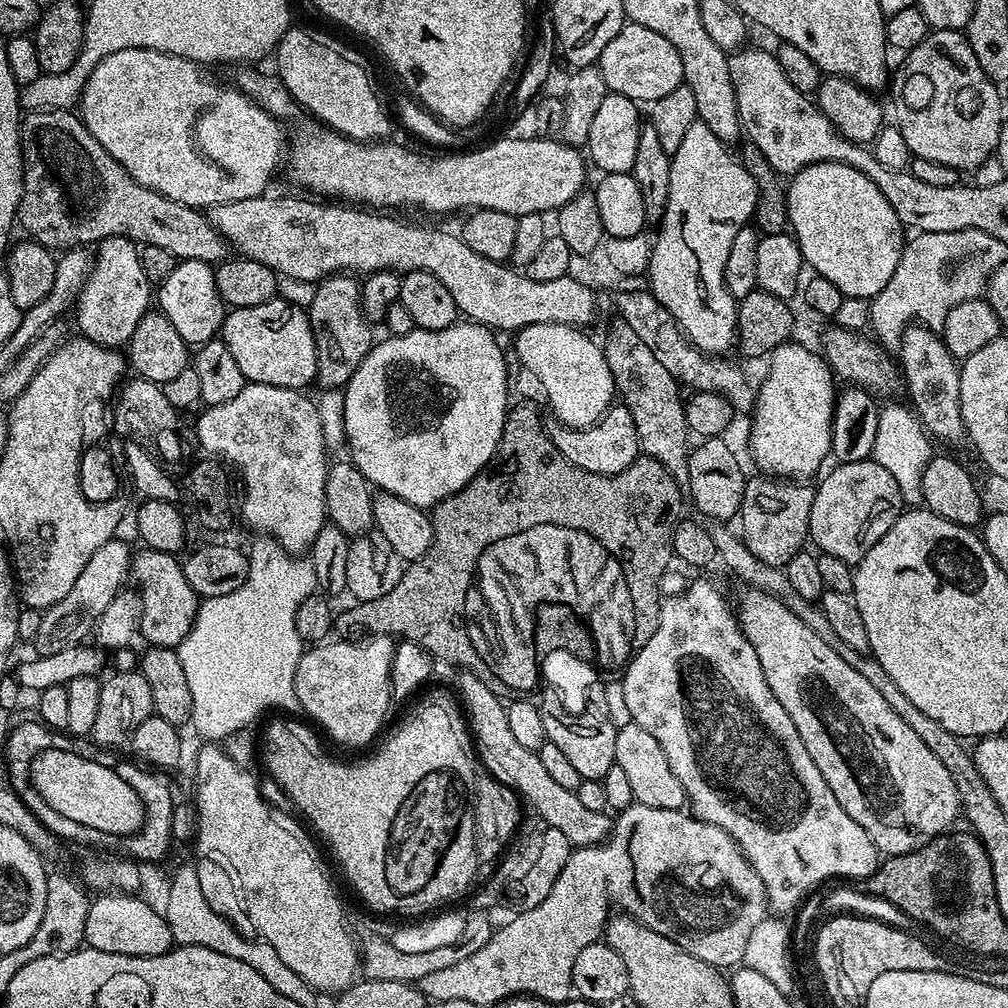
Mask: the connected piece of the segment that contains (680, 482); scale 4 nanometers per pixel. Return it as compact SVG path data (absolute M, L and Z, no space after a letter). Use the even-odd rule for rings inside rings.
M617 321L613 326L606 342L604 341L604 351L615 389L634 418L639 449L645 455L662 462L681 493L688 493L690 448L685 444L690 433L685 422L682 396L680 400L679 383L624 321Z

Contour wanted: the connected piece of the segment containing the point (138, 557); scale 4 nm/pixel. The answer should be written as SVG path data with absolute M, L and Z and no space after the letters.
M144 548L133 555L130 576L144 587L139 635L145 636L149 645L175 649L190 634L196 621L196 612L201 606L196 592L186 580L181 561L171 552Z

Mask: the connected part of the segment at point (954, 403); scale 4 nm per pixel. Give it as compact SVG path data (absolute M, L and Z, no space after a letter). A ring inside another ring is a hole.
M909 326L900 340L898 355L902 380L908 383L908 396L912 399L911 407L924 425L924 431L929 437L948 444L963 441L966 433L960 409L960 364L948 352L943 339L931 328Z

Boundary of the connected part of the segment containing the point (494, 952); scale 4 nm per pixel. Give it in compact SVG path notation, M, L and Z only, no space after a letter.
M633 802L615 817L612 831L607 841L602 844L591 844L589 848L576 848L570 854L566 866L562 866L562 874L558 874L558 882L554 882L554 890L538 902L538 906L525 908L515 913L509 924L504 924L493 931L490 942L482 946L482 950L474 950L470 958L462 958L462 962L454 962L454 966L446 966L434 974L426 974L418 982L418 987L432 1002L474 1002L477 1006L496 1004L507 996L516 996L519 992L529 992L536 1000L566 1000L573 995L572 971L574 958L586 950L586 946L597 943L605 931L610 919L608 903L612 895L620 888L620 900L624 903L623 911L627 915L642 914L642 900L636 894L636 884L646 884L648 876L656 872L664 872L670 866L696 861L696 854L706 854L708 842L734 842L726 830L714 826L705 820L698 820L687 811L678 808L655 808Z

